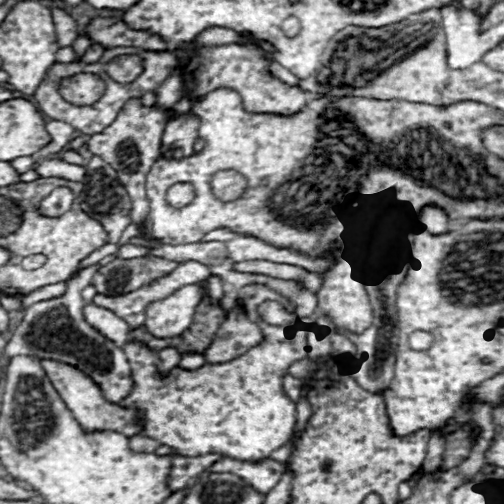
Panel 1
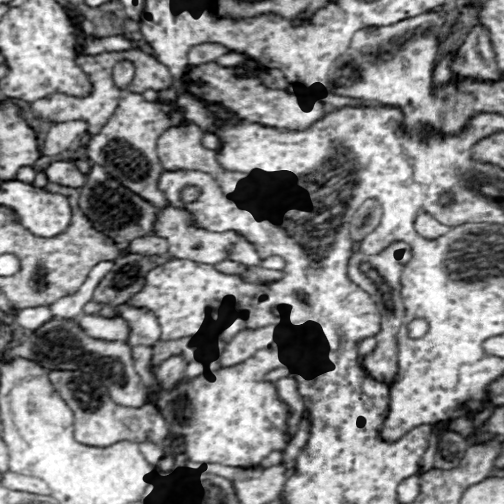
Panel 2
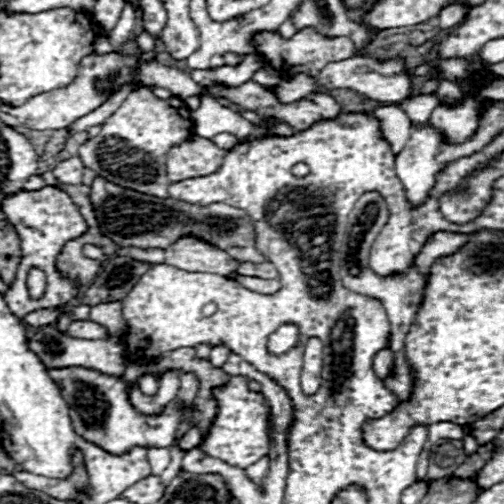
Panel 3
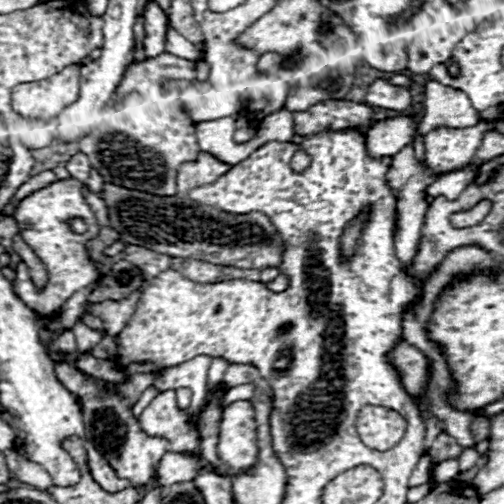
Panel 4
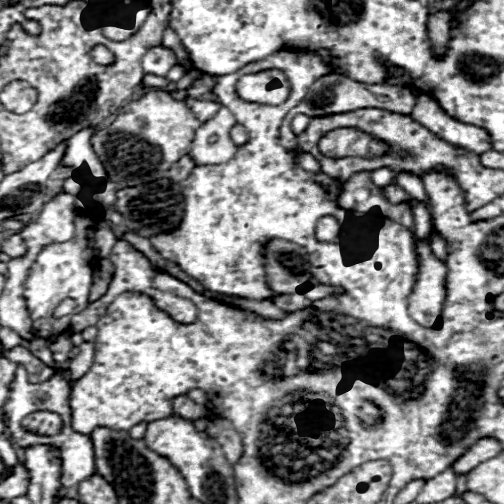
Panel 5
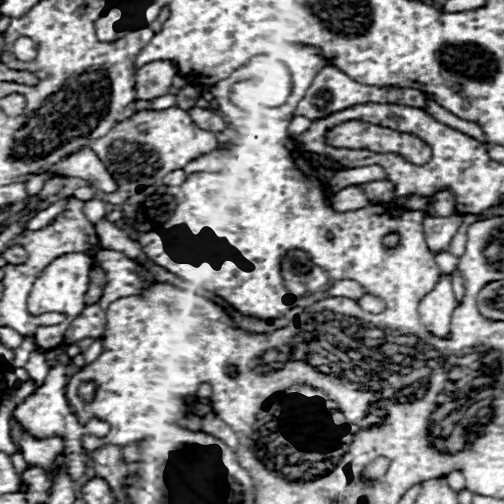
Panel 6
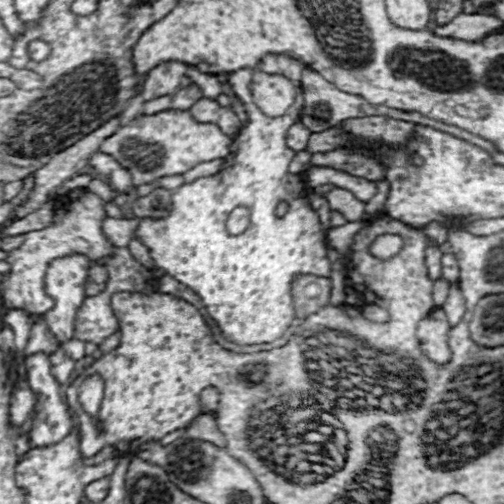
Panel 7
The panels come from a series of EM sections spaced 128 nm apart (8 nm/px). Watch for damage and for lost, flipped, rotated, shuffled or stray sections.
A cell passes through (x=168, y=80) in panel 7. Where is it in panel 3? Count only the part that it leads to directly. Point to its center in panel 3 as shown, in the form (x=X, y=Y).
(x=154, y=13)

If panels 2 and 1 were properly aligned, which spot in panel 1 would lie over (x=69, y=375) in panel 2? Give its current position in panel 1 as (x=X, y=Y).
(x=62, y=371)

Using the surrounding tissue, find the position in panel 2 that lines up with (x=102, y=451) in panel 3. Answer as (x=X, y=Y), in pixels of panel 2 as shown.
(x=99, y=454)

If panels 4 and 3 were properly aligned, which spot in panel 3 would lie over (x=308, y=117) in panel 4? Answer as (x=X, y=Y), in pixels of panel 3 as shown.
(x=304, y=118)

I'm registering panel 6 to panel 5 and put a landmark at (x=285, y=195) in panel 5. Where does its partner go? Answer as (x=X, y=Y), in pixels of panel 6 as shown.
(x=287, y=189)

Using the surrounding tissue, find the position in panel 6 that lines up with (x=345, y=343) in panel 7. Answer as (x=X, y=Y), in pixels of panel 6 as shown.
(x=350, y=336)

